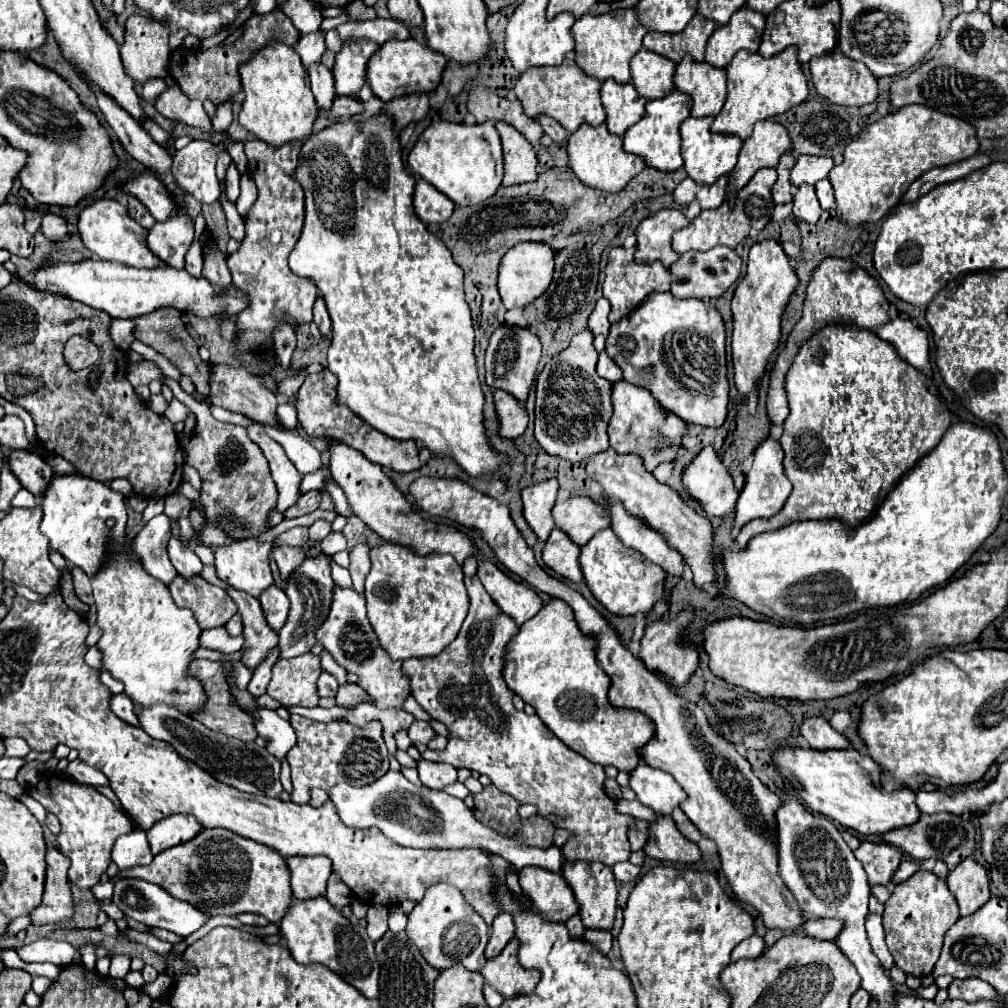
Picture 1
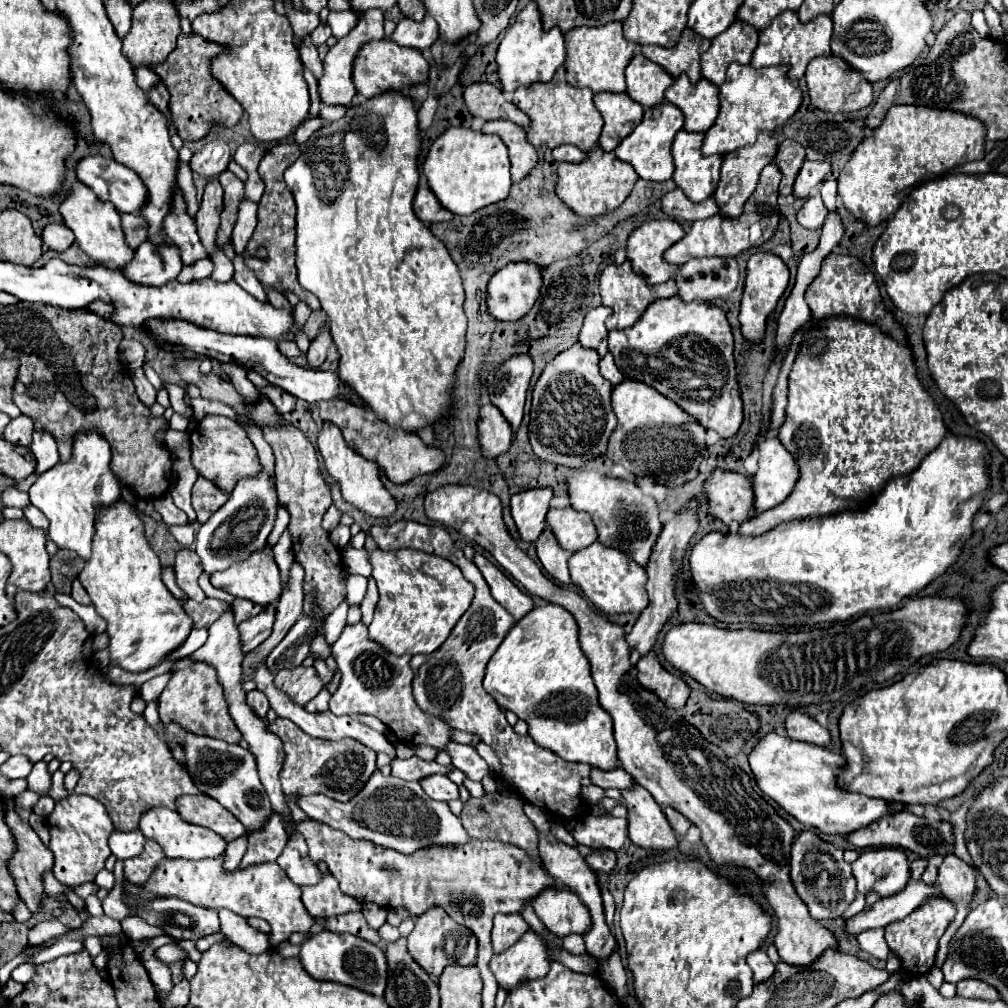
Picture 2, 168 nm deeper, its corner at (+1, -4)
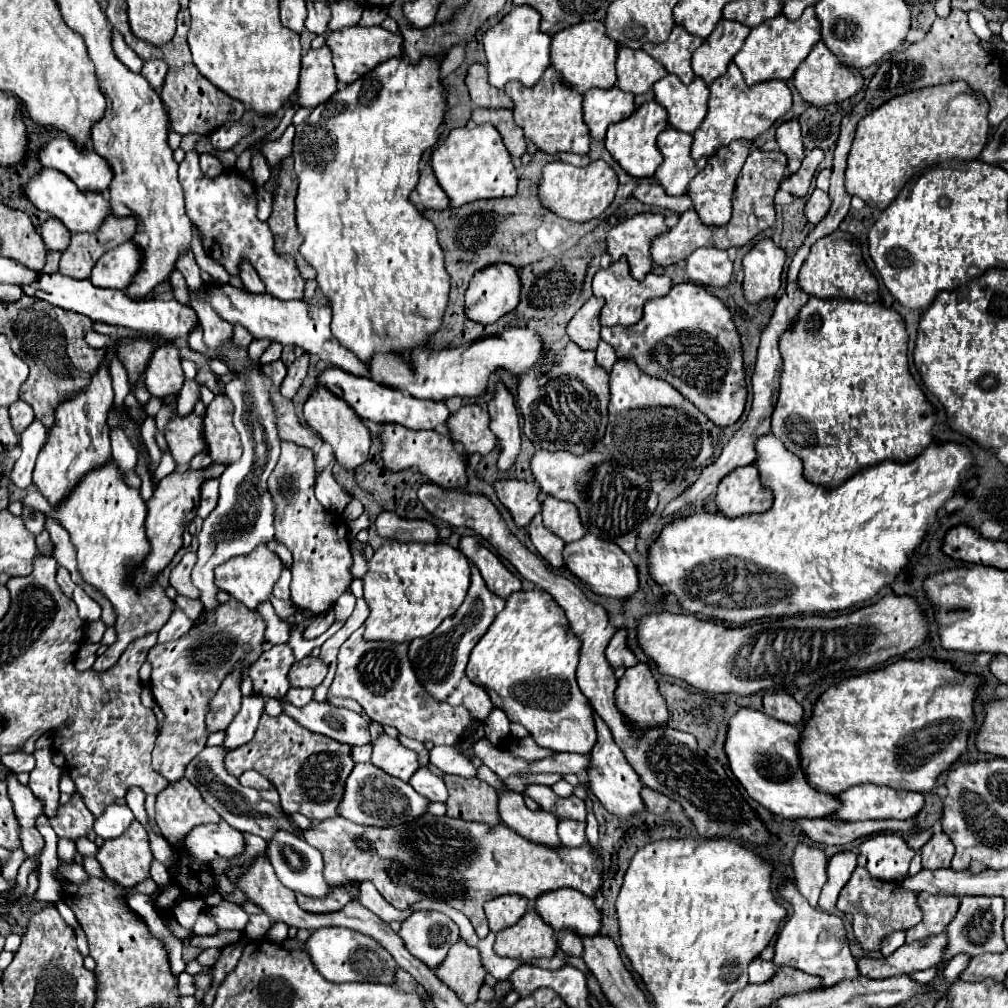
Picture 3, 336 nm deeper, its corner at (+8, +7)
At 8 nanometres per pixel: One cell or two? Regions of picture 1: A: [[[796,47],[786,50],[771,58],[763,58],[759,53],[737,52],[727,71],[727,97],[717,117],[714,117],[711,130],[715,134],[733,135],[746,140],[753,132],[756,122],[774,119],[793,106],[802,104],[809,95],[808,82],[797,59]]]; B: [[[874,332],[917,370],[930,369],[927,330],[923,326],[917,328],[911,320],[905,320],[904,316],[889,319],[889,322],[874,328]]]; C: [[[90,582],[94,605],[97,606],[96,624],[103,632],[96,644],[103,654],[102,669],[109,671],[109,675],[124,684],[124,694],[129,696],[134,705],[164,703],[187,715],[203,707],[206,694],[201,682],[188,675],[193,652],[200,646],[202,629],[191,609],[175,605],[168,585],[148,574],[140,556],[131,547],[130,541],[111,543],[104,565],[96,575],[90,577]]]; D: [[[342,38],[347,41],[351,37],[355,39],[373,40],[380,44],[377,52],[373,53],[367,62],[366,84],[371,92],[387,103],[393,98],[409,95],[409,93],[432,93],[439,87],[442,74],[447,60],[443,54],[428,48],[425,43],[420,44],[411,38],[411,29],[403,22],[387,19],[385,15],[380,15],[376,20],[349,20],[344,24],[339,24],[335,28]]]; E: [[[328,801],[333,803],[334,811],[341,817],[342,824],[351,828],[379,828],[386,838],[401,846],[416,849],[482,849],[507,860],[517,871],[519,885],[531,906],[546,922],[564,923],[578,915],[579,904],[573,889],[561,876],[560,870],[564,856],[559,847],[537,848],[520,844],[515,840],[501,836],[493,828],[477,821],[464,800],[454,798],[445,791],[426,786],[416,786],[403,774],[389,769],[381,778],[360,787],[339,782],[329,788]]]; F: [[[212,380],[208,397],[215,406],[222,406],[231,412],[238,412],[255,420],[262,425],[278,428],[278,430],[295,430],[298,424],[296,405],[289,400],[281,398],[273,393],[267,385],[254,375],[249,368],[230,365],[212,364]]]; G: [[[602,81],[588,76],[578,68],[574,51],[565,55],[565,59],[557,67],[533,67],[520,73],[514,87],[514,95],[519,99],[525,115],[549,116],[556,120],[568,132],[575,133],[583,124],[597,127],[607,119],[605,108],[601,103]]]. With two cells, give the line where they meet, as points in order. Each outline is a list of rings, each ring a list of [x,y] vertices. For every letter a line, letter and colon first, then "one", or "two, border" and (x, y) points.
A: one
B: one
C: one
D: two, border (410, 37), (406, 39), (389, 39), (380, 45)
E: two, border (517, 872), (526, 866), (536, 866), (559, 873)
F: two, border (281, 399), (276, 407), (276, 413), (277, 419), (286, 430)
G: one

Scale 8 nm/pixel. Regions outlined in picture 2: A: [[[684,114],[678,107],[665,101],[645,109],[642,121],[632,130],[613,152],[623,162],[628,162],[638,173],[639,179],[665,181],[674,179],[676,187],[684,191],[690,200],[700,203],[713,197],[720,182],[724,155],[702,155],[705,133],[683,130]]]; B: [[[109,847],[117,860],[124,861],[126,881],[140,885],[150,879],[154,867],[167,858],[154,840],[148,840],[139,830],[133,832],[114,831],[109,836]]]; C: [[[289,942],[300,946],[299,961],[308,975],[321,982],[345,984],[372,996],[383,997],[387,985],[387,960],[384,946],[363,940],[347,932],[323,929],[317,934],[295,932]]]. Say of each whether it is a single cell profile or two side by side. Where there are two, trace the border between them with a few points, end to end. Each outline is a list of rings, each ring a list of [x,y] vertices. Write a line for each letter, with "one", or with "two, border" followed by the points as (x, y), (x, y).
A: two, border (682, 129), (675, 134), (671, 143), (671, 156), (674, 167), (672, 178)
B: two, border (146, 838), (143, 850), (138, 855), (124, 861)
C: one

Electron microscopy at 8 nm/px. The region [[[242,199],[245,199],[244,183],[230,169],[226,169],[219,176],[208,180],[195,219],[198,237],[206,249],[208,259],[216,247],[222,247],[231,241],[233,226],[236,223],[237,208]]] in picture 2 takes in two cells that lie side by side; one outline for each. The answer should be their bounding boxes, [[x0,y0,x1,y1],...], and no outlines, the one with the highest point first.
[[217,169,245,247],[196,177,224,259]]

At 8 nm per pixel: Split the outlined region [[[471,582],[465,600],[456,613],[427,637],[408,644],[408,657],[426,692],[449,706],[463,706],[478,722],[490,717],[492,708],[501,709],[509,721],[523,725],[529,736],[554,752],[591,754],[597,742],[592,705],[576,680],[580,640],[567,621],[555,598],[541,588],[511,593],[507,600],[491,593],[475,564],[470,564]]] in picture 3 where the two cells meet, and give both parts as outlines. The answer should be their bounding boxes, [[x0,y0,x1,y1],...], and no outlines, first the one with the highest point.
[[408,564,506,722],[466,588,597,755]]

